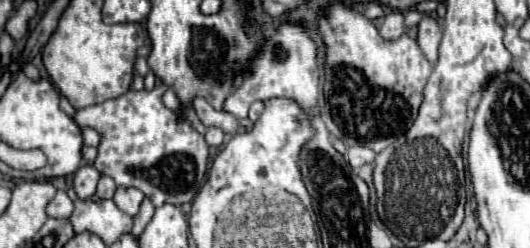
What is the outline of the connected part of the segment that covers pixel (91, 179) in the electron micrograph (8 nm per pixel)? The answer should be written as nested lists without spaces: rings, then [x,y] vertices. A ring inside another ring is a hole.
[[[92,164],[78,168],[74,174],[74,188],[76,188],[78,198],[92,198],[96,192],[98,180],[100,180],[100,172],[94,170]]]

